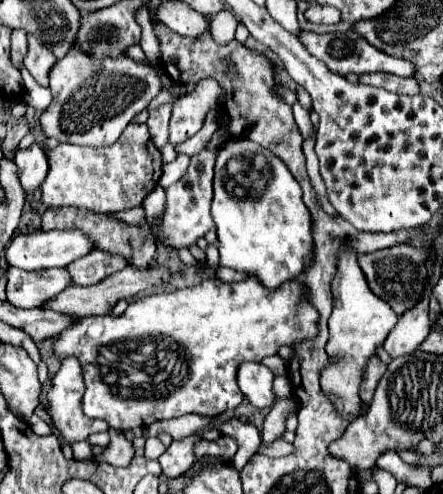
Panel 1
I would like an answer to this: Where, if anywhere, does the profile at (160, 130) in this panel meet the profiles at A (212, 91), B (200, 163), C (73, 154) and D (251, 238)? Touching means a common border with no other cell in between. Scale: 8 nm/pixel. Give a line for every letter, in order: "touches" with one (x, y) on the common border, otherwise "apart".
A: touches (168, 121)
B: apart
C: touches (151, 136)
D: apart

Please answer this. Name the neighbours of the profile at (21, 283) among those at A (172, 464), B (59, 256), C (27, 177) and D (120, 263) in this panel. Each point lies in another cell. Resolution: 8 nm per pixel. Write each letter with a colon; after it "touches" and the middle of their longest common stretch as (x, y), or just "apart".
A: apart
B: touches (37, 269)
C: apart
D: touches (71, 275)

